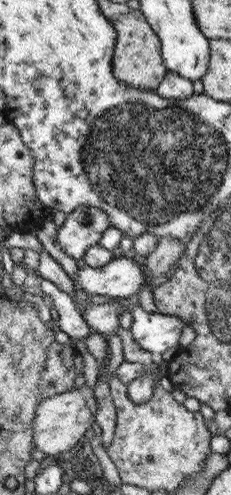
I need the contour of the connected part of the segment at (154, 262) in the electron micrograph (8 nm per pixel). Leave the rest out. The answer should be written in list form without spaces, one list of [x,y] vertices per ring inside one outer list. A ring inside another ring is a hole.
[[[172,237],[158,239],[154,249],[144,258],[142,287],[147,285],[150,279],[156,279],[170,271],[170,265],[180,257],[180,252],[184,250],[184,244],[186,244],[186,239],[183,241],[172,239]]]

